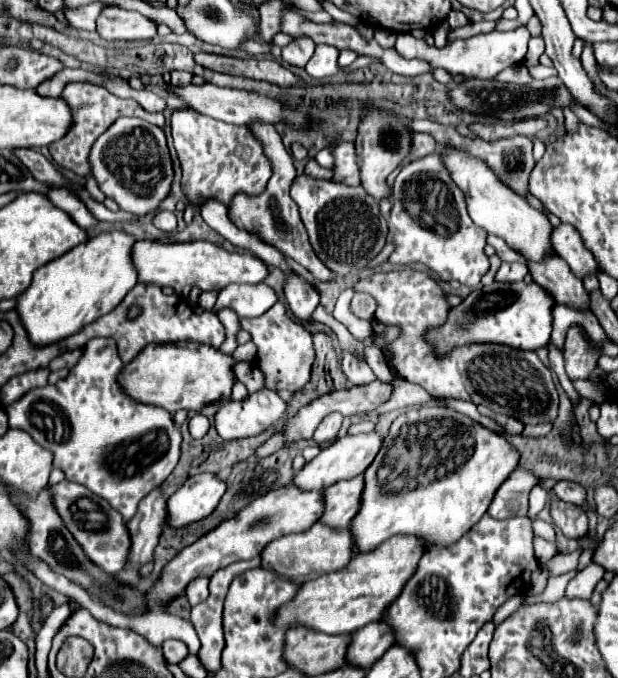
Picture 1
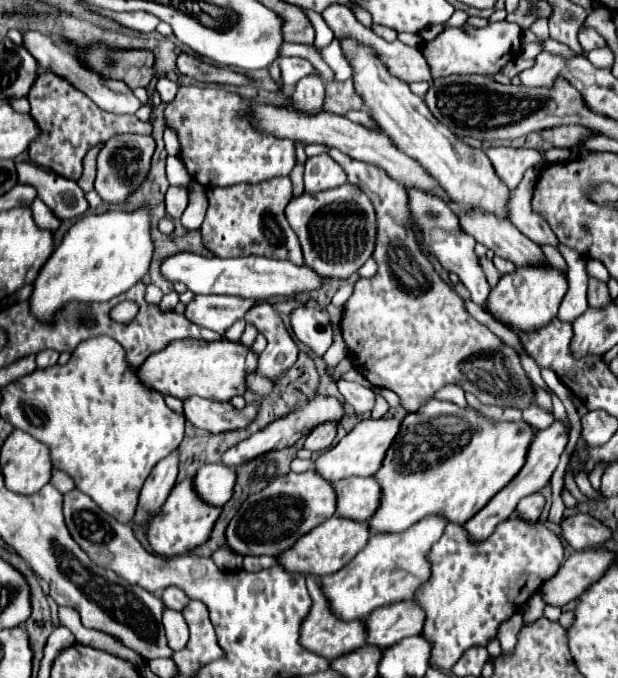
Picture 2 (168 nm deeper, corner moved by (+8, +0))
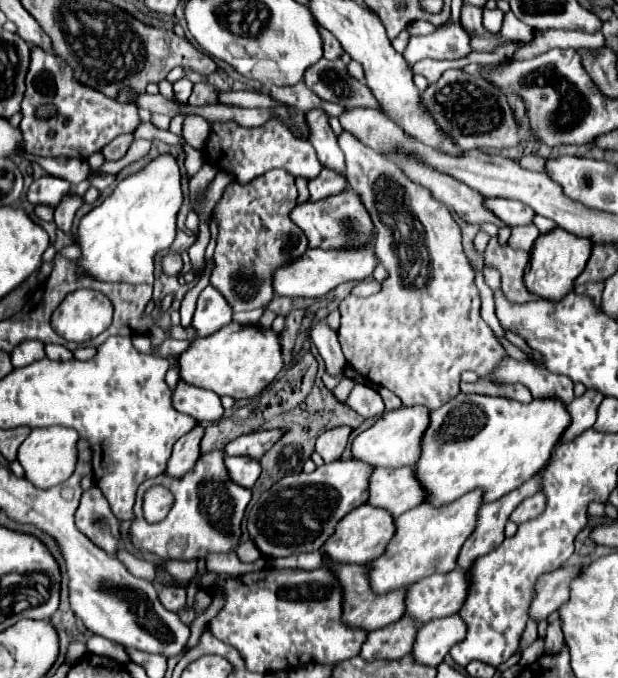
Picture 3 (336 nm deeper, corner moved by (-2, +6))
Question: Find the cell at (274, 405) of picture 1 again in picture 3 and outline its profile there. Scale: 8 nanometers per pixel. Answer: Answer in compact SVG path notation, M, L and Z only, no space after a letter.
M180 381L176 391L172 393L172 403L178 411L192 415L196 421L214 423L214 421L222 419L222 415L224 415L222 401L214 391L194 387L184 381Z

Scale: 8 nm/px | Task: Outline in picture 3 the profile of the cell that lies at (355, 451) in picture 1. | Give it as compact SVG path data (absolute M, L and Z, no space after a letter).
M400 407L386 411L372 427L358 433L352 441L352 457L374 467L388 467L388 463L410 463L414 465L420 455L420 439L428 427L426 407Z

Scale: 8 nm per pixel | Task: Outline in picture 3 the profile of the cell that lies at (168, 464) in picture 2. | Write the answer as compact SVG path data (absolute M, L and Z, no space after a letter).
M196 425L190 433L186 433L184 437L180 437L174 443L172 455L168 459L168 467L166 467L166 475L168 477L184 477L194 463L200 457L200 439L204 435L204 429L200 425Z

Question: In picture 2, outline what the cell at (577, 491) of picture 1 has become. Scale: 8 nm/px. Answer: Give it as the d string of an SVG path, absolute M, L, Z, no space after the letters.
M540 493L528 495L528 497L524 497L524 499L518 503L518 507L516 507L518 519L528 521L528 523L538 521L540 515L542 515L542 507L544 507L544 497L542 497Z

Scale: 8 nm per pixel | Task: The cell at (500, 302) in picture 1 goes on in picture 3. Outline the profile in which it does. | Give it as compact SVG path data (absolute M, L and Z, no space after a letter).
M560 227L554 229L552 233L540 235L534 247L530 249L530 263L524 275L526 289L542 299L550 299L550 301L564 299L570 291L574 291L574 281L584 271L584 265L590 257L590 249L592 245L588 239L580 239Z

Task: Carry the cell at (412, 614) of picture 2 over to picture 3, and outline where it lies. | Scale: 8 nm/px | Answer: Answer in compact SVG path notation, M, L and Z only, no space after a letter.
M460 567L444 575L430 575L406 589L406 611L416 623L428 623L458 613L466 599L468 583Z

